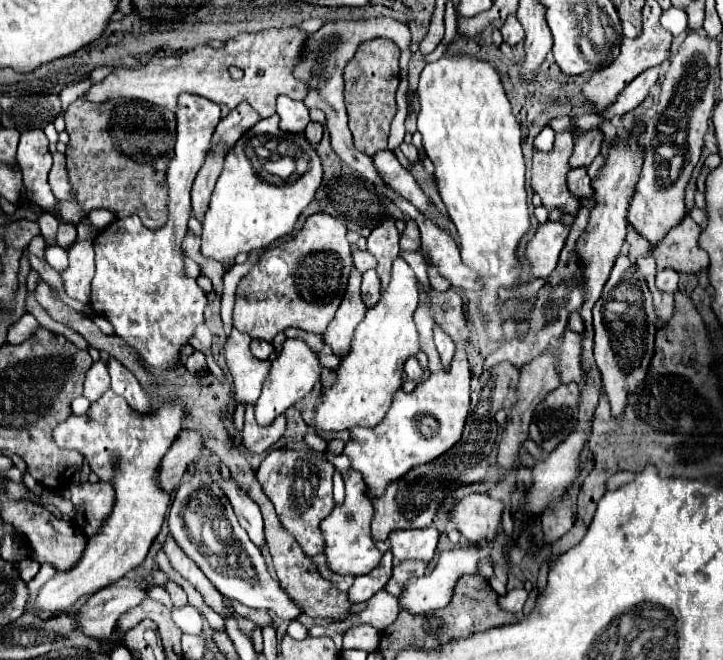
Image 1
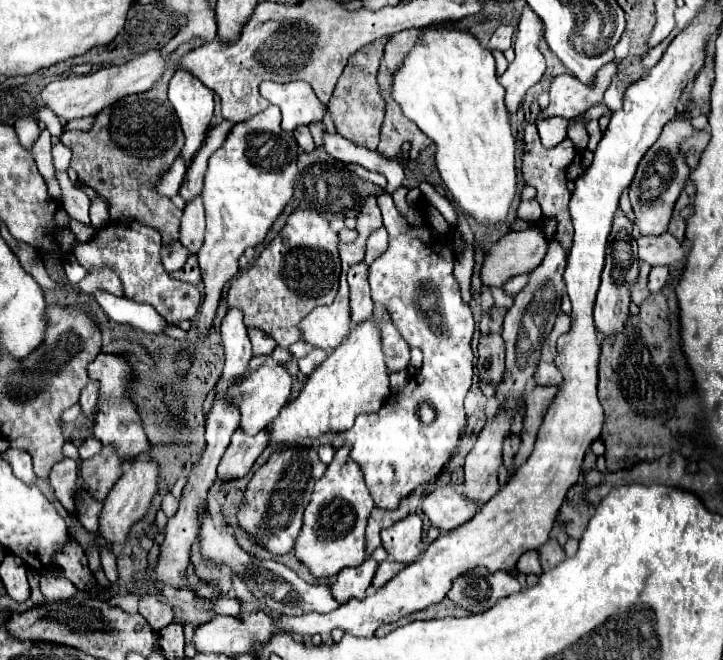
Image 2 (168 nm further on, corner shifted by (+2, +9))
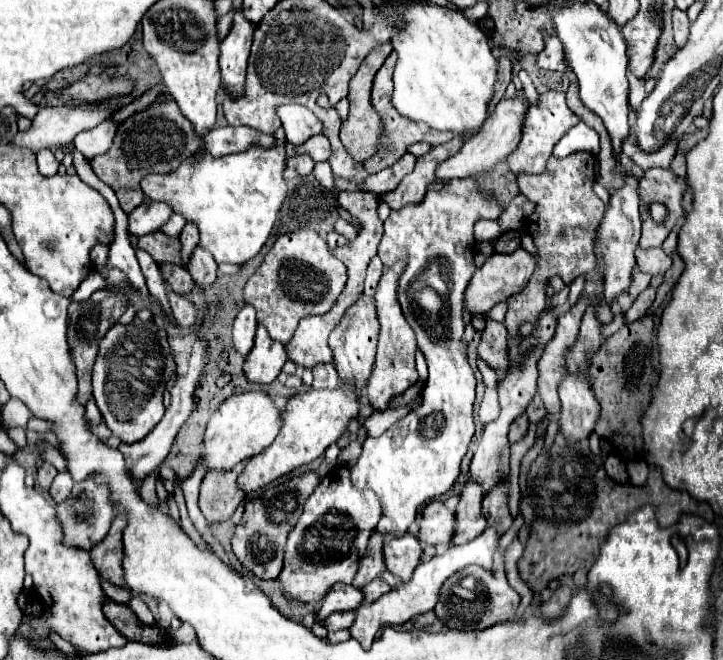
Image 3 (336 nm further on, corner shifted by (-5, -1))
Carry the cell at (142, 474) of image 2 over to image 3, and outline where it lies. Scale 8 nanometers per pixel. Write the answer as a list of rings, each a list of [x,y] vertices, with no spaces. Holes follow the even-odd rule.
[[[115,516],[111,530],[107,532],[107,536],[89,550],[91,554],[91,562],[97,568],[99,576],[115,586],[123,586],[123,568],[121,568],[121,560],[123,560],[123,542],[121,542],[121,534],[125,528],[125,518]]]

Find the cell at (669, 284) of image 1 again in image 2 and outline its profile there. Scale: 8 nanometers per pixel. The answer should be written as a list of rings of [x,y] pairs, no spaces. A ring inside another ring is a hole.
[[[656,266],[656,268],[652,268],[652,272],[648,276],[648,288],[650,288],[650,292],[662,290],[662,286],[668,280],[668,274],[670,274],[668,266]]]

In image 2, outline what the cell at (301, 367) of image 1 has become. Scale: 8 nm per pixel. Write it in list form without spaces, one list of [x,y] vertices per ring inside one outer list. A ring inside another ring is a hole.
[[[270,362],[270,364],[260,366],[252,374],[248,374],[242,380],[242,384],[232,388],[228,394],[228,398],[240,408],[240,414],[242,414],[240,428],[248,434],[258,434],[260,430],[264,430],[272,420],[276,420],[282,406],[288,402],[290,390],[292,390],[292,376],[284,364]]]

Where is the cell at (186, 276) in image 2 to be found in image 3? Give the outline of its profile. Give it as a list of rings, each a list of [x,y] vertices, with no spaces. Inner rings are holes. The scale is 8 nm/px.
[[[159,264],[159,270],[161,270],[165,282],[169,284],[169,288],[175,290],[177,294],[187,294],[193,288],[193,278],[183,266]]]

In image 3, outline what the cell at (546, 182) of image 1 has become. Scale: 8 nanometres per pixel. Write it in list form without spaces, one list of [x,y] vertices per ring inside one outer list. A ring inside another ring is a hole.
[[[573,152],[567,158],[551,156],[547,160],[547,170],[539,176],[519,176],[521,194],[527,196],[535,210],[525,220],[525,232],[533,238],[537,248],[535,254],[535,274],[523,292],[511,296],[507,300],[507,316],[505,326],[511,338],[517,338],[519,326],[523,322],[537,322],[539,314],[545,306],[545,288],[549,278],[561,276],[565,284],[571,284],[575,276],[587,274],[595,270],[597,258],[593,252],[595,230],[603,218],[605,204],[593,192],[595,184],[595,156],[591,152]]]

